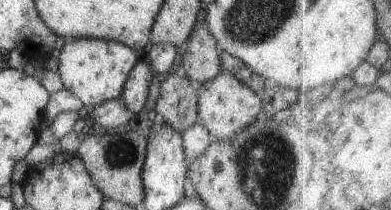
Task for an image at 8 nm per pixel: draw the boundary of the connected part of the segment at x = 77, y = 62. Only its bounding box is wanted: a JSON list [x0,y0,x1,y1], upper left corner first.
[58,38,138,106]

